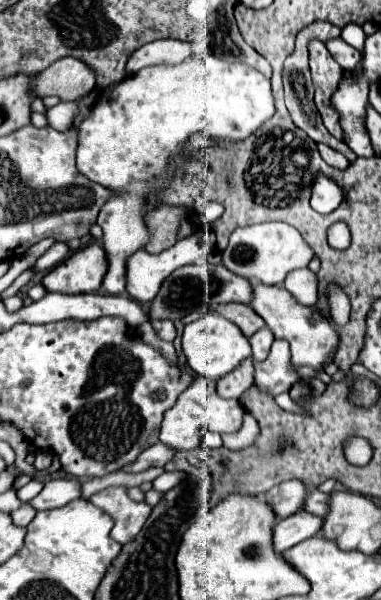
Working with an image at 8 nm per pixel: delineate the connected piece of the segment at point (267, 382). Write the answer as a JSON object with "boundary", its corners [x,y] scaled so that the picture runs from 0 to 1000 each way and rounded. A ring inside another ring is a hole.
{"boundary":[[[719,567],[703,597],[672,607],[672,643],[703,650],[714,660],[730,660],[756,653],[772,637],[782,637],[782,623],[761,603],[756,570]]]}

